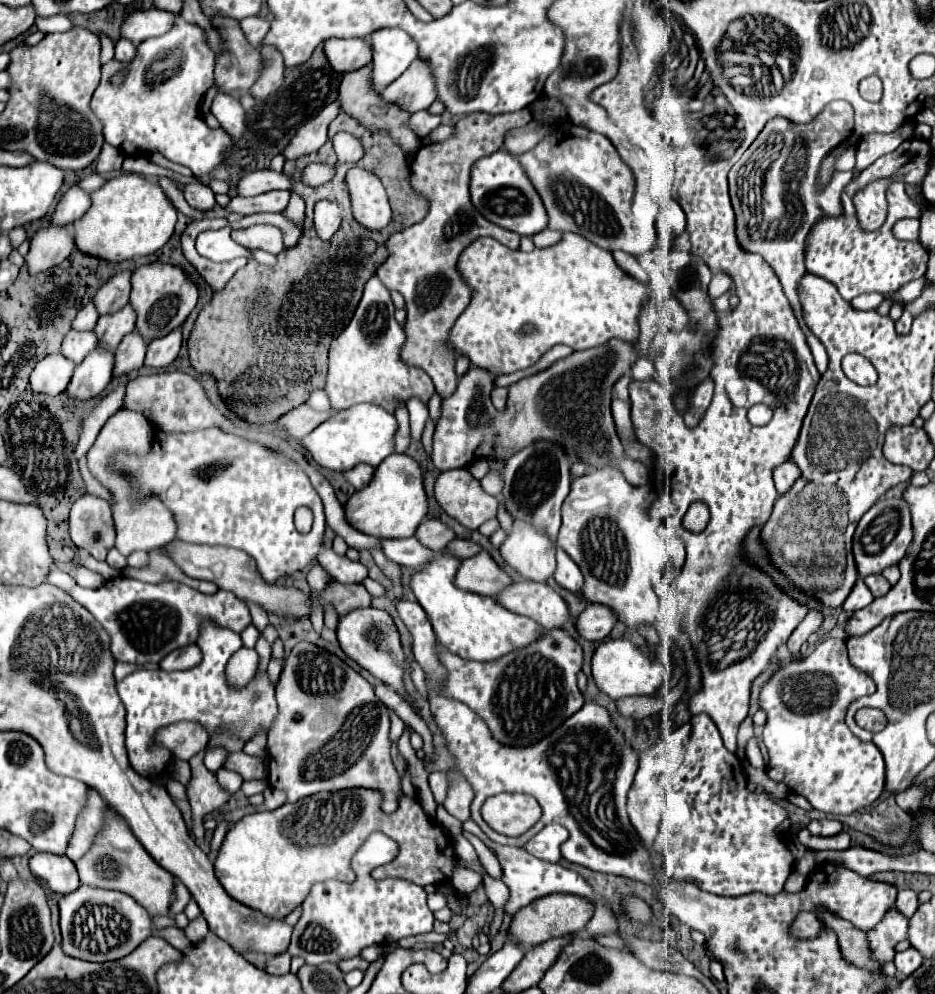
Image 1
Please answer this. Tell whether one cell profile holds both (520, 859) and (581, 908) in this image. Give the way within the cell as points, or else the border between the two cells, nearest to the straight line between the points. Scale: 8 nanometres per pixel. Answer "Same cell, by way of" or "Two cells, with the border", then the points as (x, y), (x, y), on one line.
Two cells, with the border (513, 914), (519, 911), (521, 907), (529, 905), (531, 901), (551, 893), (570, 893), (594, 900)

